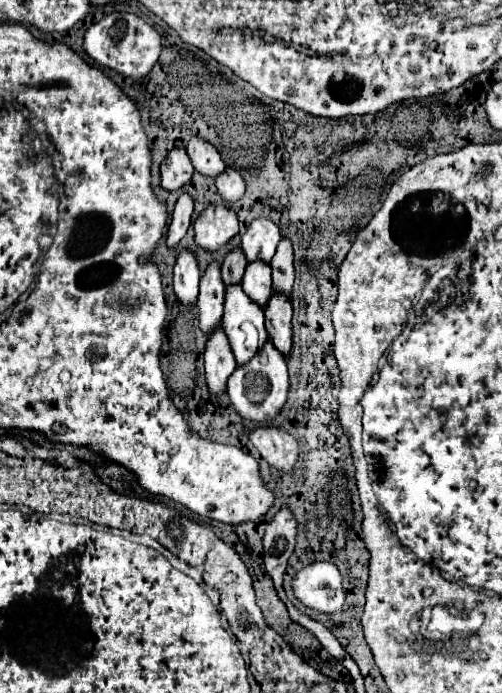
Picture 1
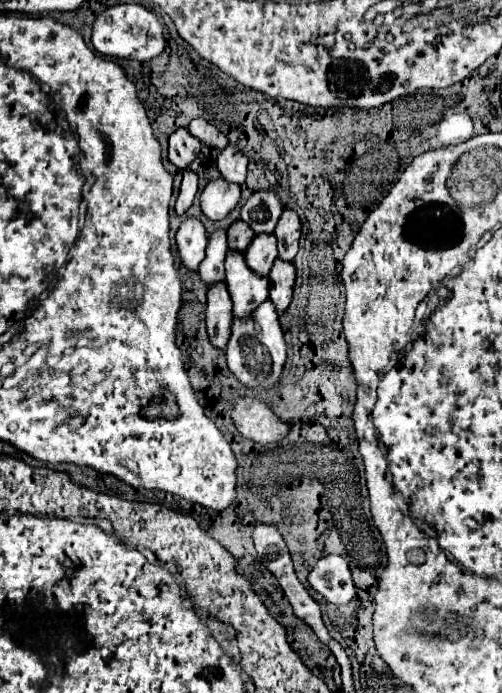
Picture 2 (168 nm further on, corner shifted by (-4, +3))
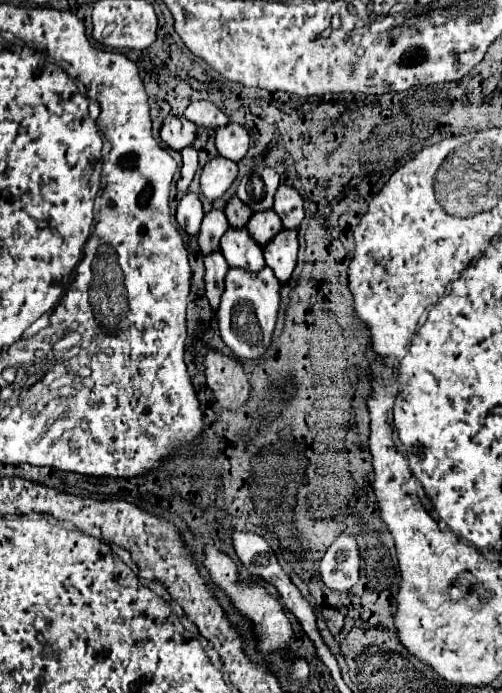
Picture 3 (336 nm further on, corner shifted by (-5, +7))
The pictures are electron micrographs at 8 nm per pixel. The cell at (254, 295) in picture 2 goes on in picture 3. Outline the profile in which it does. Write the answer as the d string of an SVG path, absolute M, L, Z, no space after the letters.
M228 228L220 240L220 248L230 268L244 268L248 272L266 268L262 248L252 240L246 228Z

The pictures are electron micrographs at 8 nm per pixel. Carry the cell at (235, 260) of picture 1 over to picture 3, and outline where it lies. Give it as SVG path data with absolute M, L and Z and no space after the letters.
M232 198L232 200L226 204L224 214L228 216L228 222L230 222L232 228L244 228L244 226L248 224L250 216L252 216L252 210L250 210L244 202L240 202L238 198Z

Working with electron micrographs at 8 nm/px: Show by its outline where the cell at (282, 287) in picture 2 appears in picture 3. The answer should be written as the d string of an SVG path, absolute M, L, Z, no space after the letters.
M282 230L266 248L264 258L268 268L274 270L274 276L280 284L286 284L296 268L296 254L298 254L298 232L296 230Z

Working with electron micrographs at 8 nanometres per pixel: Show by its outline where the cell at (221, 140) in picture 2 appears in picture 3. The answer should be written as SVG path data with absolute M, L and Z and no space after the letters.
M206 100L192 102L192 104L186 108L184 116L186 116L190 122L194 122L194 124L200 124L200 126L206 126L206 128L212 128L212 130L222 128L224 124L230 122L228 116L226 116L220 108L216 108L212 102L206 102Z

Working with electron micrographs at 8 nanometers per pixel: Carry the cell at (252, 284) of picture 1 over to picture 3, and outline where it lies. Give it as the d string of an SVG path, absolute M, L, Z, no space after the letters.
M266 210L266 212L256 212L252 214L250 222L248 222L248 232L250 236L260 244L268 244L268 240L272 240L272 236L276 236L276 232L280 232L282 224L280 218L276 216L274 210Z

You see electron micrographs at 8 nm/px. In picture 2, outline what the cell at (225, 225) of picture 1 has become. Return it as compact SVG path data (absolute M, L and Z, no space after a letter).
M225 178L211 180L201 192L201 210L203 214L219 222L223 220L239 202L239 184L227 182Z

